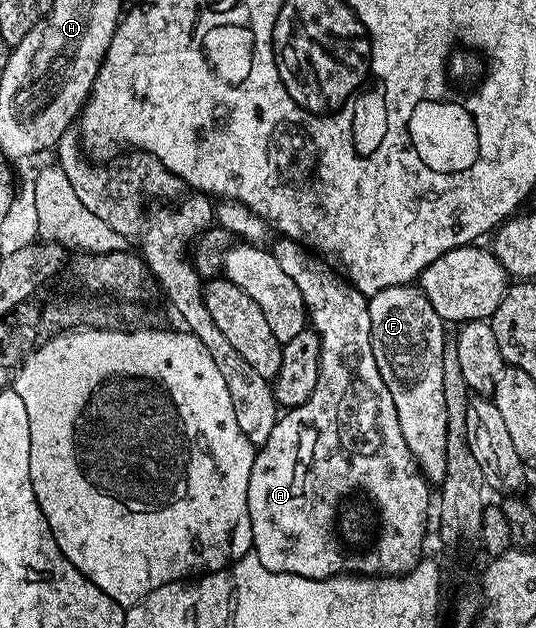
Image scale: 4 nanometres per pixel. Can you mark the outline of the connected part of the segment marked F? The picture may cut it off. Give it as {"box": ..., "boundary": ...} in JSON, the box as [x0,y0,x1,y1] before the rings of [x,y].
{"box":[368,284,447,485],"boundary":[[[400,284],[387,290],[379,290],[379,294],[368,297],[371,314],[371,342],[375,354],[375,366],[379,366],[379,374],[391,390],[391,402],[395,402],[395,410],[399,414],[399,428],[403,430],[403,438],[417,460],[417,466],[425,475],[430,485],[440,485],[447,470],[447,402],[443,402],[443,346],[447,339],[446,321],[431,310],[431,302],[422,294],[420,287]]]}

